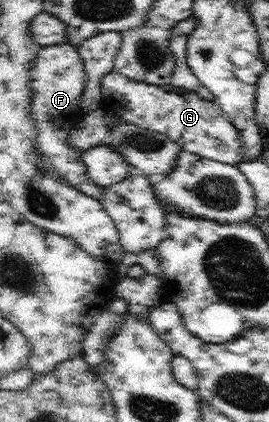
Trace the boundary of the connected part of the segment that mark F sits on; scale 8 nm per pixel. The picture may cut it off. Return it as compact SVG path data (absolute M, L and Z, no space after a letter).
M71 42L43 46L31 74L31 88L34 90L34 117L38 124L37 150L44 156L48 168L52 168L90 197L103 201L108 187L102 187L91 180L84 160L84 151L76 149L69 140L72 131L80 127L87 116L82 108L82 98L86 93L89 73L80 48Z

